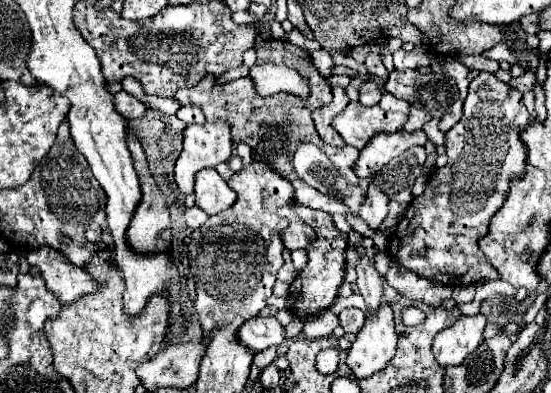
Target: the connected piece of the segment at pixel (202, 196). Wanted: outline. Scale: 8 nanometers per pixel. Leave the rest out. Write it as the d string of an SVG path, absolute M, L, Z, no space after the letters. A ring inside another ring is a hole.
M204 168L196 176L196 206L206 214L214 216L224 212L236 202L236 194L228 188L228 184L220 178L214 168Z

